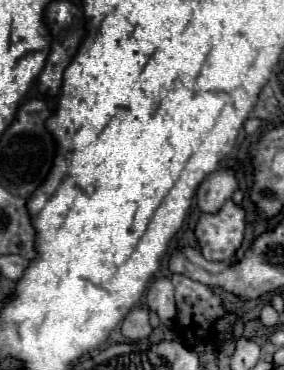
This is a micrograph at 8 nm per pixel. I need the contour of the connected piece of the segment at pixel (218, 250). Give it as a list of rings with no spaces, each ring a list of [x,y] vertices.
[[[232,200],[224,202],[222,210],[215,214],[200,214],[194,236],[198,240],[200,252],[206,260],[230,261],[240,248],[246,226],[246,212]]]

